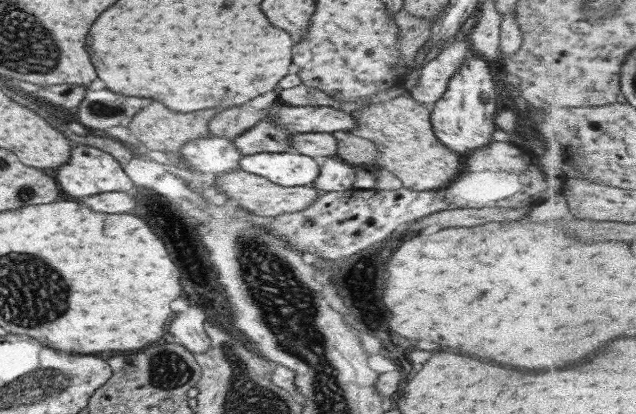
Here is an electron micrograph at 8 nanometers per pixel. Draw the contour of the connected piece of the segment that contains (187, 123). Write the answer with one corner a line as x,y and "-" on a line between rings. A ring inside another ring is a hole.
151,102
149,106
140,108
126,126
127,130
141,143
146,150
176,152
187,141
205,138
208,134
208,123
219,112
219,109
199,110
199,112
175,113
159,102

